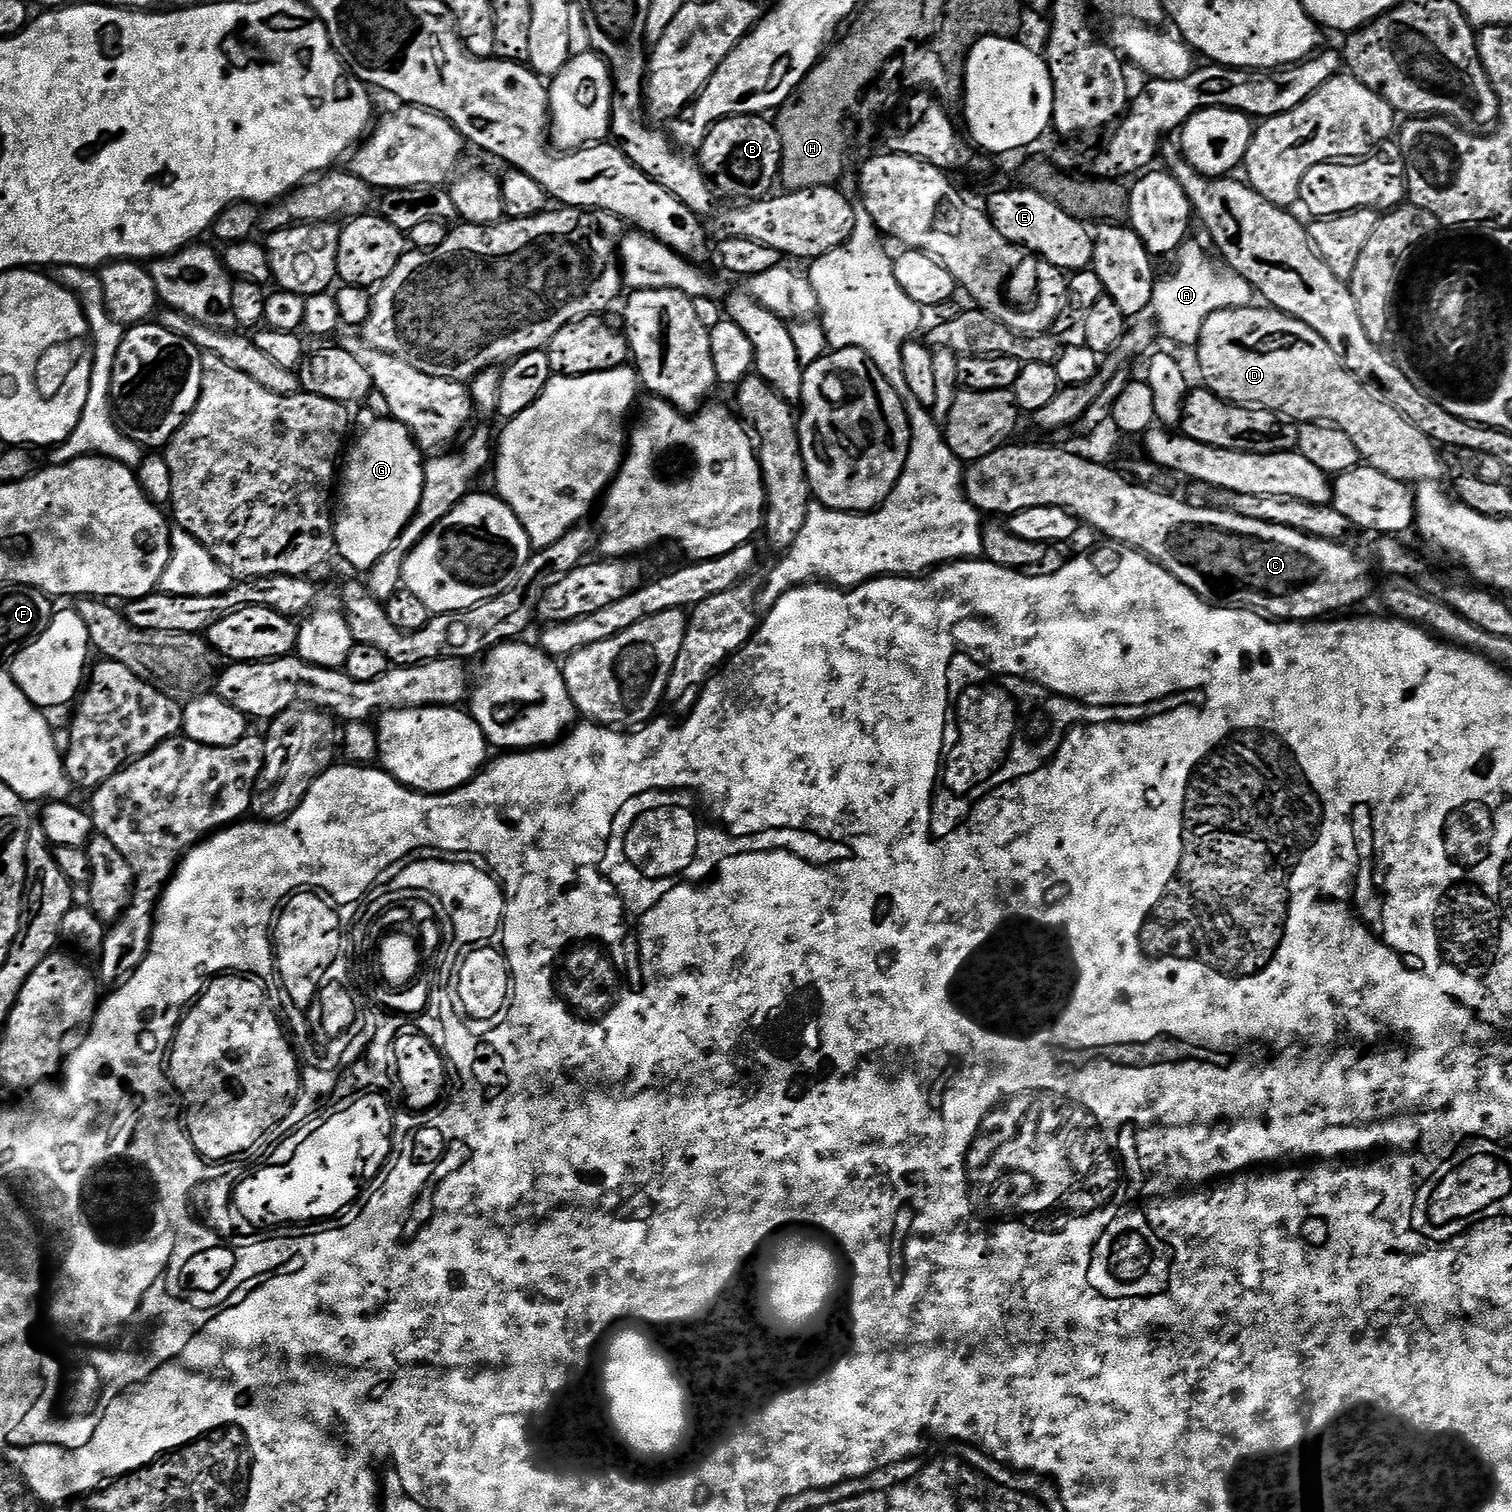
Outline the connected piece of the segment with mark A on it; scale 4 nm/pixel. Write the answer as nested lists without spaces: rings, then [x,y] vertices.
[[[1191,242],[1181,244],[1175,253],[1175,260],[1176,269],[1169,276],[1161,275],[1157,279],[1156,285],[1154,286],[1154,294],[1152,295],[1150,312],[1151,315],[1156,315],[1154,324],[1163,339],[1165,336],[1172,344],[1195,346],[1200,337],[1202,322],[1206,322],[1206,318],[1210,318],[1210,314],[1214,314],[1218,310],[1253,307],[1254,293],[1252,291],[1252,284],[1246,282],[1246,278],[1242,278],[1242,274],[1238,274],[1233,268],[1229,268],[1227,264],[1217,262],[1215,259],[1212,261],[1198,245],[1191,244]]]

